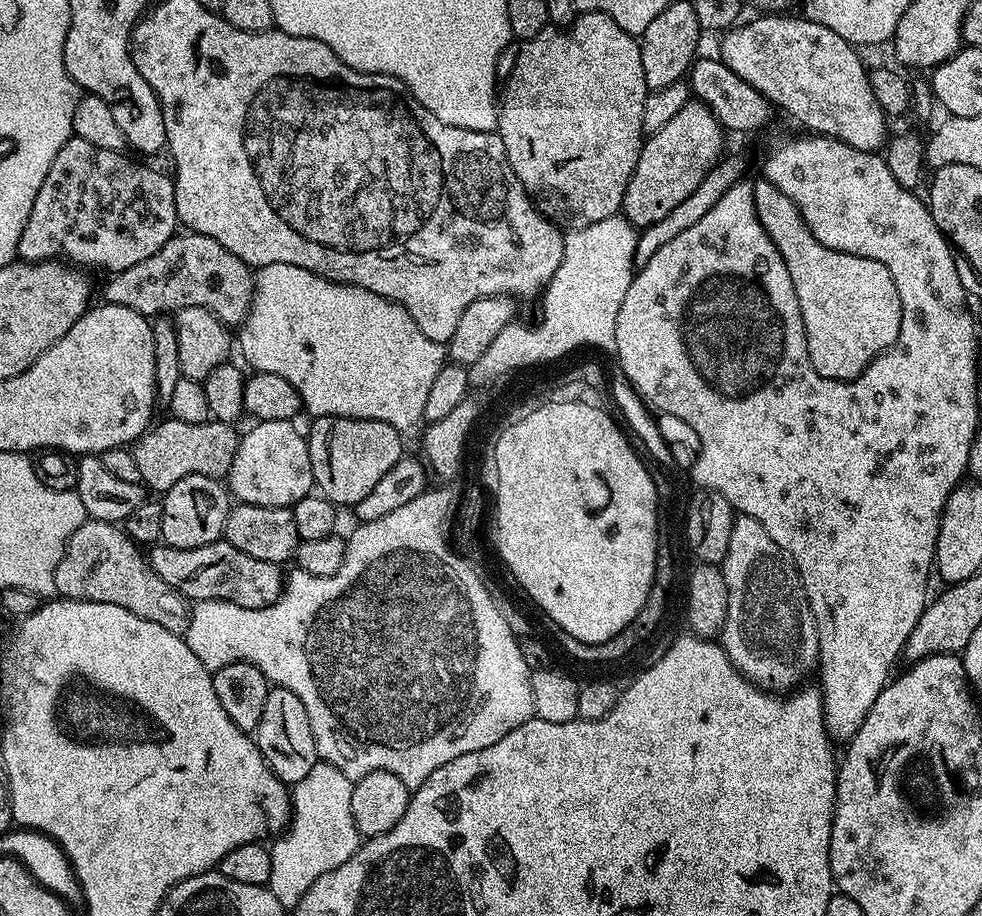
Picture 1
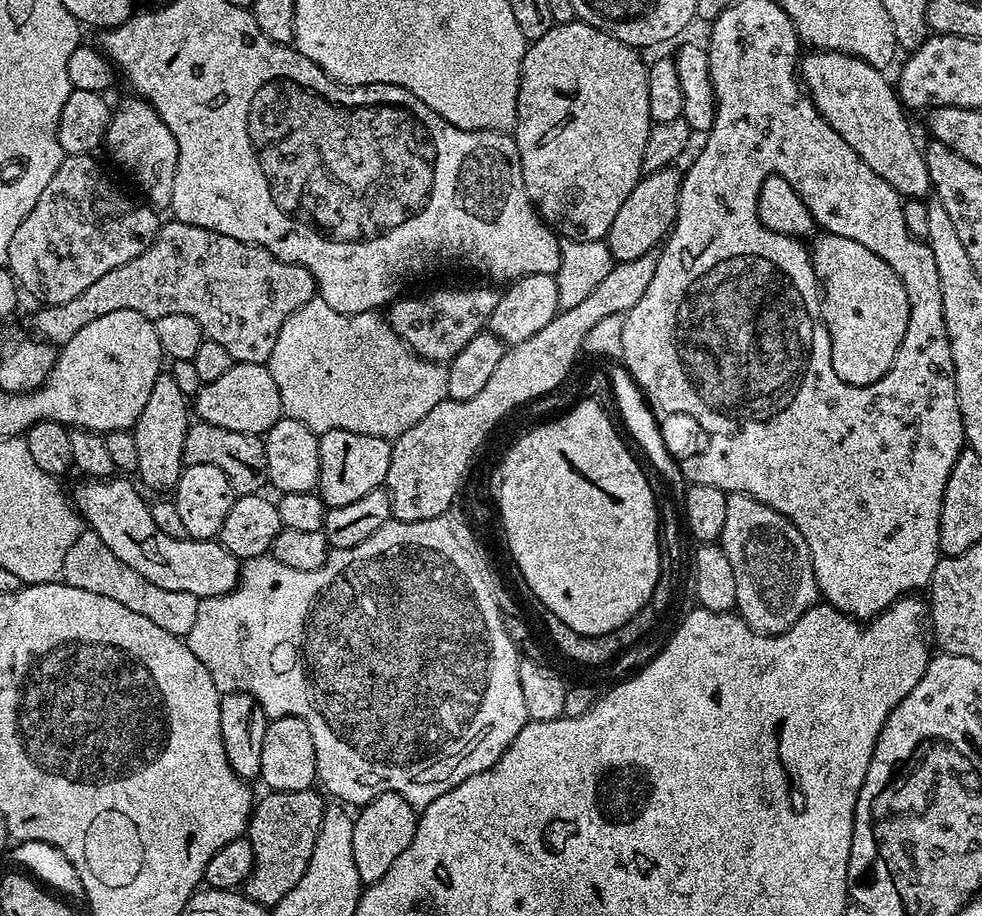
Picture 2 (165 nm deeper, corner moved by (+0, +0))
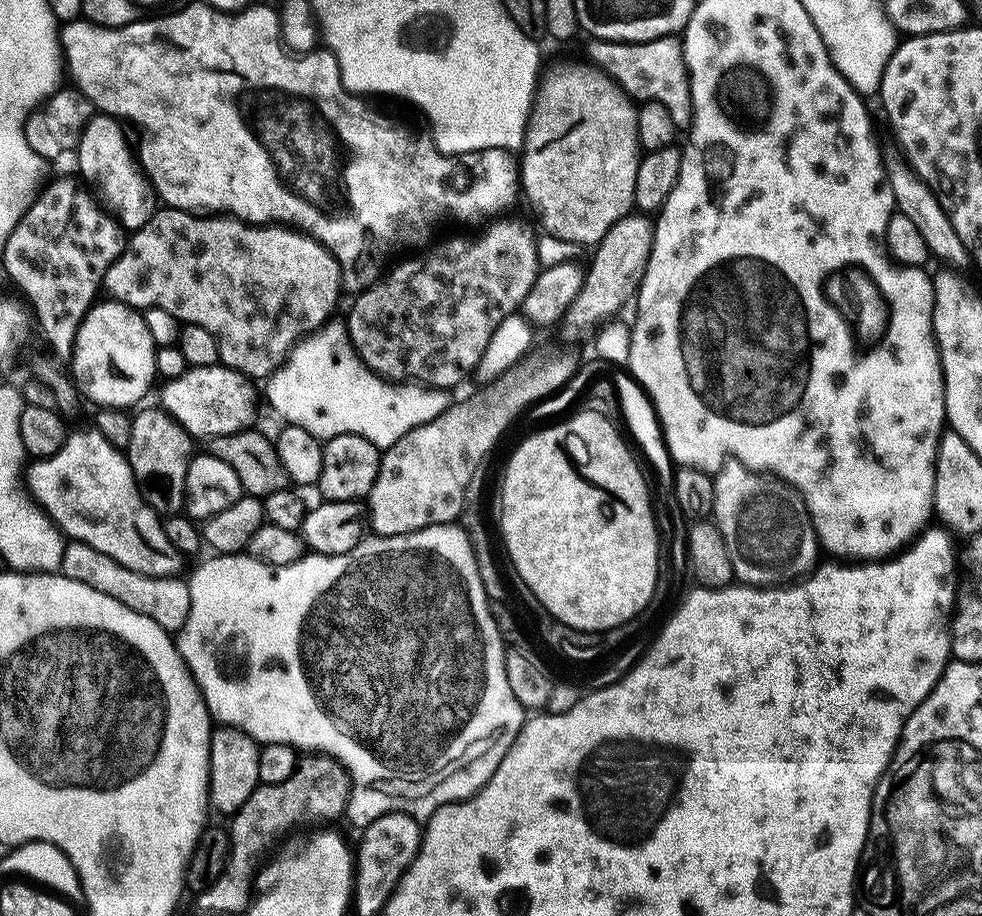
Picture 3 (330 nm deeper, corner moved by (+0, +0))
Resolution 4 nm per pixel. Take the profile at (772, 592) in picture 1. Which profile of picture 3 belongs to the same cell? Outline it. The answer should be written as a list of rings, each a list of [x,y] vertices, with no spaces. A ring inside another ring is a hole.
[[[727,459],[715,473],[714,502],[711,515],[726,542],[730,554],[732,575],[741,584],[749,586],[780,586],[803,577],[817,563],[818,537],[812,524],[812,515],[804,497],[785,480],[763,471],[747,468],[740,460]]]

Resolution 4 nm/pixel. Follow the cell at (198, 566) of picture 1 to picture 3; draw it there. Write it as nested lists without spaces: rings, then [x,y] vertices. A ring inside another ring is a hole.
[[[88,426],[81,432],[69,431],[68,439],[54,455],[33,459],[31,463],[26,468],[27,491],[65,537],[94,546],[94,550],[114,558],[114,562],[130,570],[138,570],[138,574],[176,576],[179,573],[182,563],[180,551],[173,546],[170,538],[166,538],[161,517],[142,498],[127,455],[106,442],[95,426]]]

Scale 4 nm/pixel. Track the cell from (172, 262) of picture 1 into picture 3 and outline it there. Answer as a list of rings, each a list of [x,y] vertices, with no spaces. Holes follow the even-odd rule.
[[[167,206],[157,207],[152,217],[146,222],[146,226],[135,229],[127,237],[126,247],[119,258],[112,263],[110,270],[106,270],[103,291],[111,299],[120,304],[128,304],[131,308],[143,310],[145,308],[161,308],[174,318],[184,324],[202,326],[210,330],[210,334],[216,336],[218,342],[218,354],[220,364],[226,368],[233,368],[235,372],[241,372],[243,376],[255,378],[267,378],[288,359],[289,352],[300,343],[306,336],[319,331],[325,324],[333,319],[336,312],[336,303],[340,300],[340,290],[344,281],[344,273],[341,271],[340,263],[336,260],[331,249],[325,247],[320,241],[309,236],[308,233],[297,230],[292,226],[281,226],[279,223],[250,224],[247,220],[237,219],[232,214],[197,214],[184,212],[180,208],[169,208]]]

